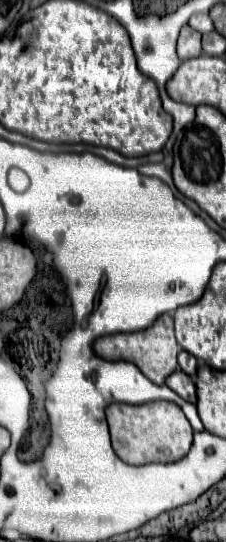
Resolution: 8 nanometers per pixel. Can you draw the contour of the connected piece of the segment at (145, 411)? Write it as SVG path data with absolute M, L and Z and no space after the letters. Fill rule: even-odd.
M153 401L145 405L125 405L125 403L111 403L105 409L113 451L121 461L127 465L147 465L147 463L169 463L179 461L187 455L193 429L183 415L181 407L171 401Z

